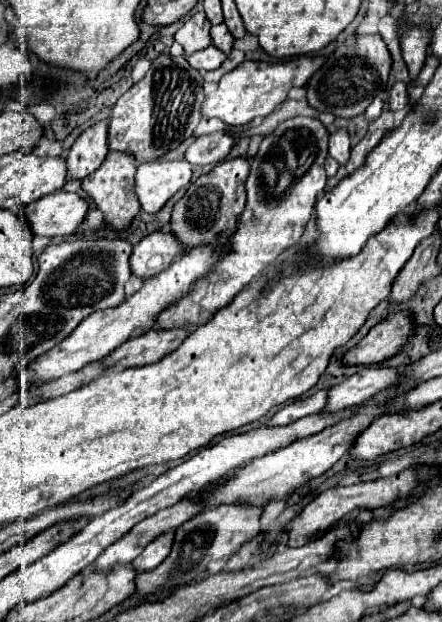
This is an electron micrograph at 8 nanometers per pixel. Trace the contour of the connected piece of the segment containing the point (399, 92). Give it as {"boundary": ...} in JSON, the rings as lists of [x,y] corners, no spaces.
{"boundary":[[[397,82],[393,88],[391,88],[391,94],[389,94],[389,108],[393,112],[397,110],[405,110],[409,106],[409,94],[407,94],[407,84],[405,82]]]}

